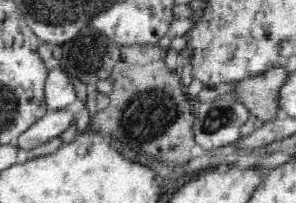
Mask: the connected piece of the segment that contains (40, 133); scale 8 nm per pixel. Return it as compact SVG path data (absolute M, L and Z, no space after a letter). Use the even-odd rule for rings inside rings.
M70 110L47 111L37 123L29 127L23 135L19 135L17 146L22 149L22 153L37 147L50 139L60 137L71 125L75 123L75 113Z

